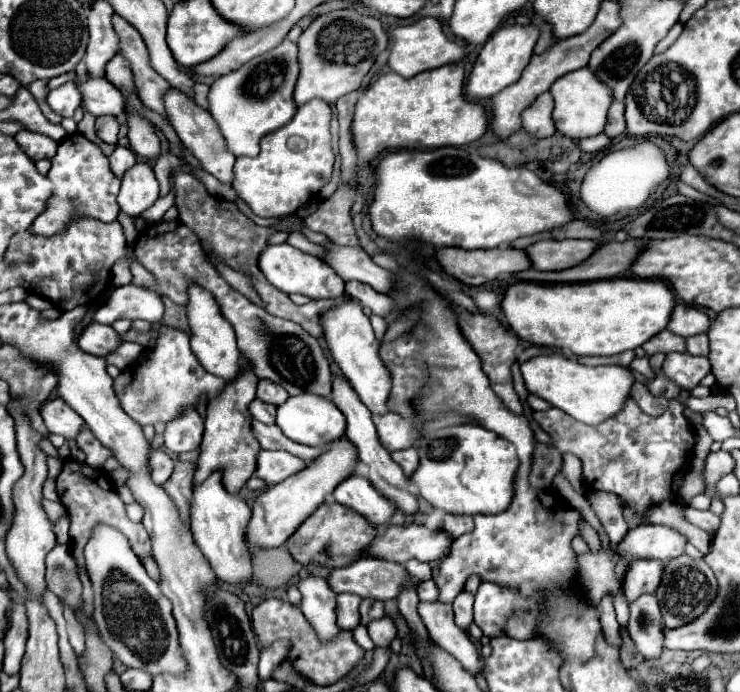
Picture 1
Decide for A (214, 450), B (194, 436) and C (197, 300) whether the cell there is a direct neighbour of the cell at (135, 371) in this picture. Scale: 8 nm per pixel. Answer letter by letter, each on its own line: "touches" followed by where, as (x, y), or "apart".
A: touches (220, 393)
B: touches (181, 414)
C: touches (200, 363)

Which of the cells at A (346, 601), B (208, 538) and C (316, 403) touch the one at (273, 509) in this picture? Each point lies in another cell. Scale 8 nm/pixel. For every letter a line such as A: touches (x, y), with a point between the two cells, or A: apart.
A: apart
B: touches (246, 529)
C: touches (333, 440)

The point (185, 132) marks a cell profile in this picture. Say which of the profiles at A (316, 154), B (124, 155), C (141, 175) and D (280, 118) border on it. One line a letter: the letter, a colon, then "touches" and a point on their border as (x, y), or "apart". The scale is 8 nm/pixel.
A: touches (232, 171)
B: apart
C: apart
D: touches (221, 133)

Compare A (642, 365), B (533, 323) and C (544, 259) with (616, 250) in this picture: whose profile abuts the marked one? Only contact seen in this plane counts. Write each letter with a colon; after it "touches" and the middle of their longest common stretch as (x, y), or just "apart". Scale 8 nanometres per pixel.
A: apart
B: touches (568, 282)
C: touches (567, 268)

